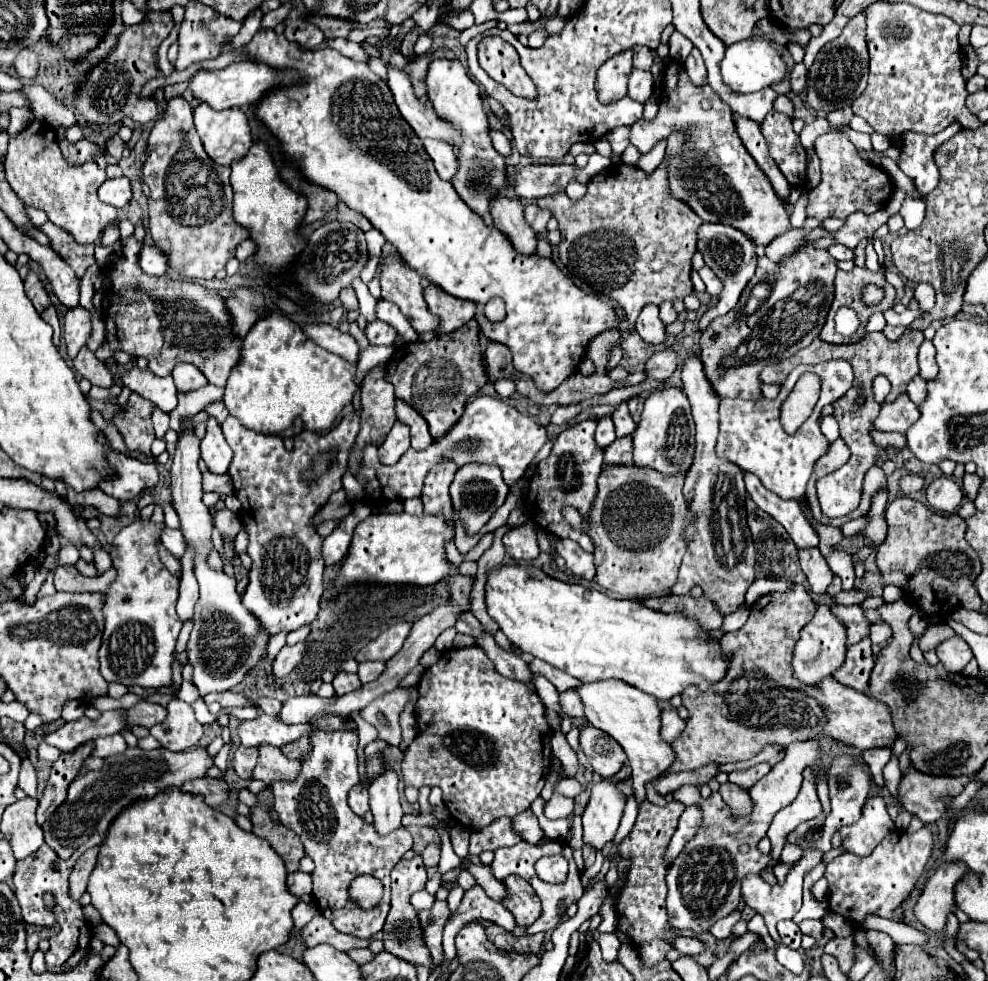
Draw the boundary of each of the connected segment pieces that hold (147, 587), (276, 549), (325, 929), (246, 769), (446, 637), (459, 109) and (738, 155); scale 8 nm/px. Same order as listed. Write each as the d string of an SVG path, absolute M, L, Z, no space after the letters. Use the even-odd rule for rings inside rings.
M138 520L122 528L110 544L116 580L104 592L104 634L98 652L100 674L106 682L154 690L174 686L172 652L182 622L176 616L178 580L166 570L158 556L162 530L164 522L152 524Z
M352 412L352 414L344 416L340 426L336 426L330 434L326 434L322 438L310 430L304 430L302 434L298 434L294 438L294 450L288 452L284 448L280 436L264 436L260 432L244 428L238 422L238 418L234 418L234 416L228 416L226 422L222 424L222 432L226 436L226 442L234 450L230 478L232 478L234 494L242 502L238 516L240 516L244 530L248 532L246 552L252 558L250 580L248 580L248 586L244 590L242 602L262 622L262 626L266 628L266 632L270 636L276 636L280 630L292 632L304 624L310 624L318 614L318 604L320 604L320 598L324 592L324 586L322 586L324 560L320 554L322 538L318 536L318 532L316 532L318 526L312 520L314 520L316 512L328 502L330 494L338 492L342 488L342 476L348 470L348 456L350 456L350 450L354 448L358 430L360 430L360 414ZM330 450L336 450L336 460L332 464L332 470L328 470L322 478L318 478L310 486L306 482L302 482L300 474L310 470L310 460L314 458L314 454L330 452Z
M322 914L314 916L314 920L310 920L304 928L302 928L302 940L308 948L318 946L318 944L330 944L340 952L348 952L354 948L368 948L370 940L360 940L354 938L350 934L342 934L338 932L328 918L322 918Z
M238 746L232 756L232 768L236 770L236 774L240 778L248 780L248 778L252 778L252 770L256 766L256 760L258 760L258 748Z
M454 627L446 629L442 634L437 638L437 641L434 644L434 647L439 652L445 652L453 647L454 638L457 635L457 631Z
M434 58L428 74L426 74L426 86L428 86L428 98L434 104L436 114L442 114L442 118L458 124L462 128L462 150L458 150L458 178L454 178L454 188L460 194L460 198L476 210L476 214L488 212L490 194L494 190L504 188L506 184L506 172L504 172L504 156L498 154L490 142L488 136L488 118L484 112L484 104L480 98L480 88L472 78L468 76L466 68L458 60L448 58Z
M670 60L664 70L664 94L658 114L652 120L638 120L630 126L630 142L640 154L646 154L656 142L666 140L676 130L686 130L690 138L680 156L668 159L670 194L674 198L688 204L704 222L732 226L758 246L766 246L778 234L790 230L788 210L772 190L770 182L766 182L766 174L762 174L754 158L746 154L746 148L734 130L730 106L726 106L708 84L694 86L684 64Z

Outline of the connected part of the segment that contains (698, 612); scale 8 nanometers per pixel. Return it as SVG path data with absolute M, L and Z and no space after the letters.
M690 594L686 596L656 596L650 598L648 602L644 602L648 608L654 608L658 612L686 612L688 616L696 618L700 624L704 624L704 628L708 630L720 630L724 614L716 608L716 604L712 600L706 600L704 596L700 598L692 598Z

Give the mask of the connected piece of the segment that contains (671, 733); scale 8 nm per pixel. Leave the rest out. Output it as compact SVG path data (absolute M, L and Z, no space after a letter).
M670 704L662 706L662 738L666 742L674 742L674 738L678 738L678 734L682 734L684 730L684 720L678 716L676 708L672 708Z

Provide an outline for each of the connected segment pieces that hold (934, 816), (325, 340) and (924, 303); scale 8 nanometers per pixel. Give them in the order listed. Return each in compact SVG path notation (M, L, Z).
M910 766L910 772L900 782L900 800L906 810L918 816L924 824L934 824L946 810L944 798L954 798L962 794L968 778L936 778L928 774L916 774Z
M308 324L304 328L306 336L314 340L320 348L344 358L350 364L358 362L360 346L350 334L342 334L338 328L332 328L328 324Z
M918 284L914 290L914 298L918 300L918 304L922 306L922 310L930 310L934 306L934 288L930 284Z

